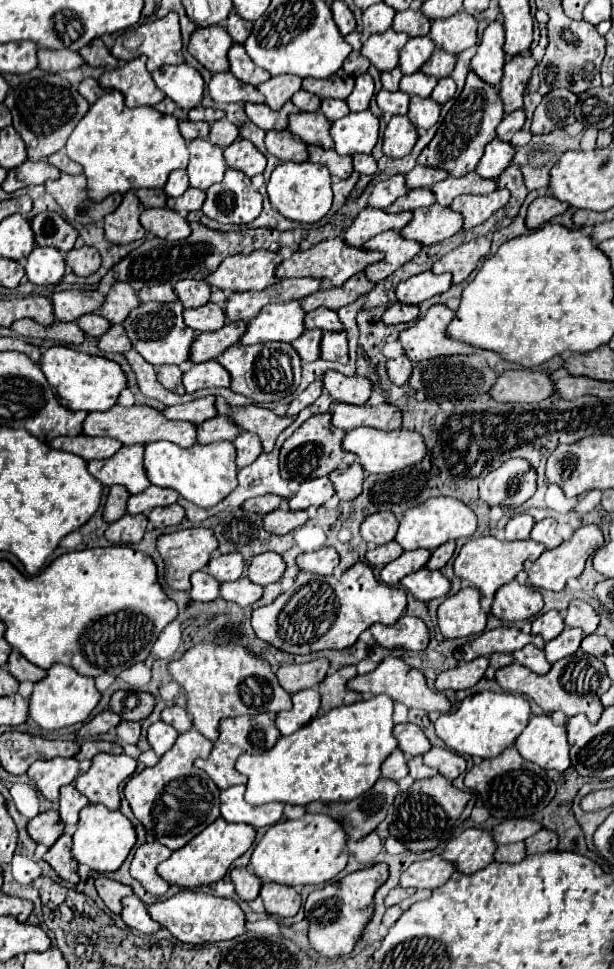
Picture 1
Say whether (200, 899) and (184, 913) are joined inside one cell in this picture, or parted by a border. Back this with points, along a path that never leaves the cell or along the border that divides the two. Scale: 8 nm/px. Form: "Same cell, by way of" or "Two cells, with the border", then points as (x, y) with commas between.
Same cell, by way of (179, 912)

